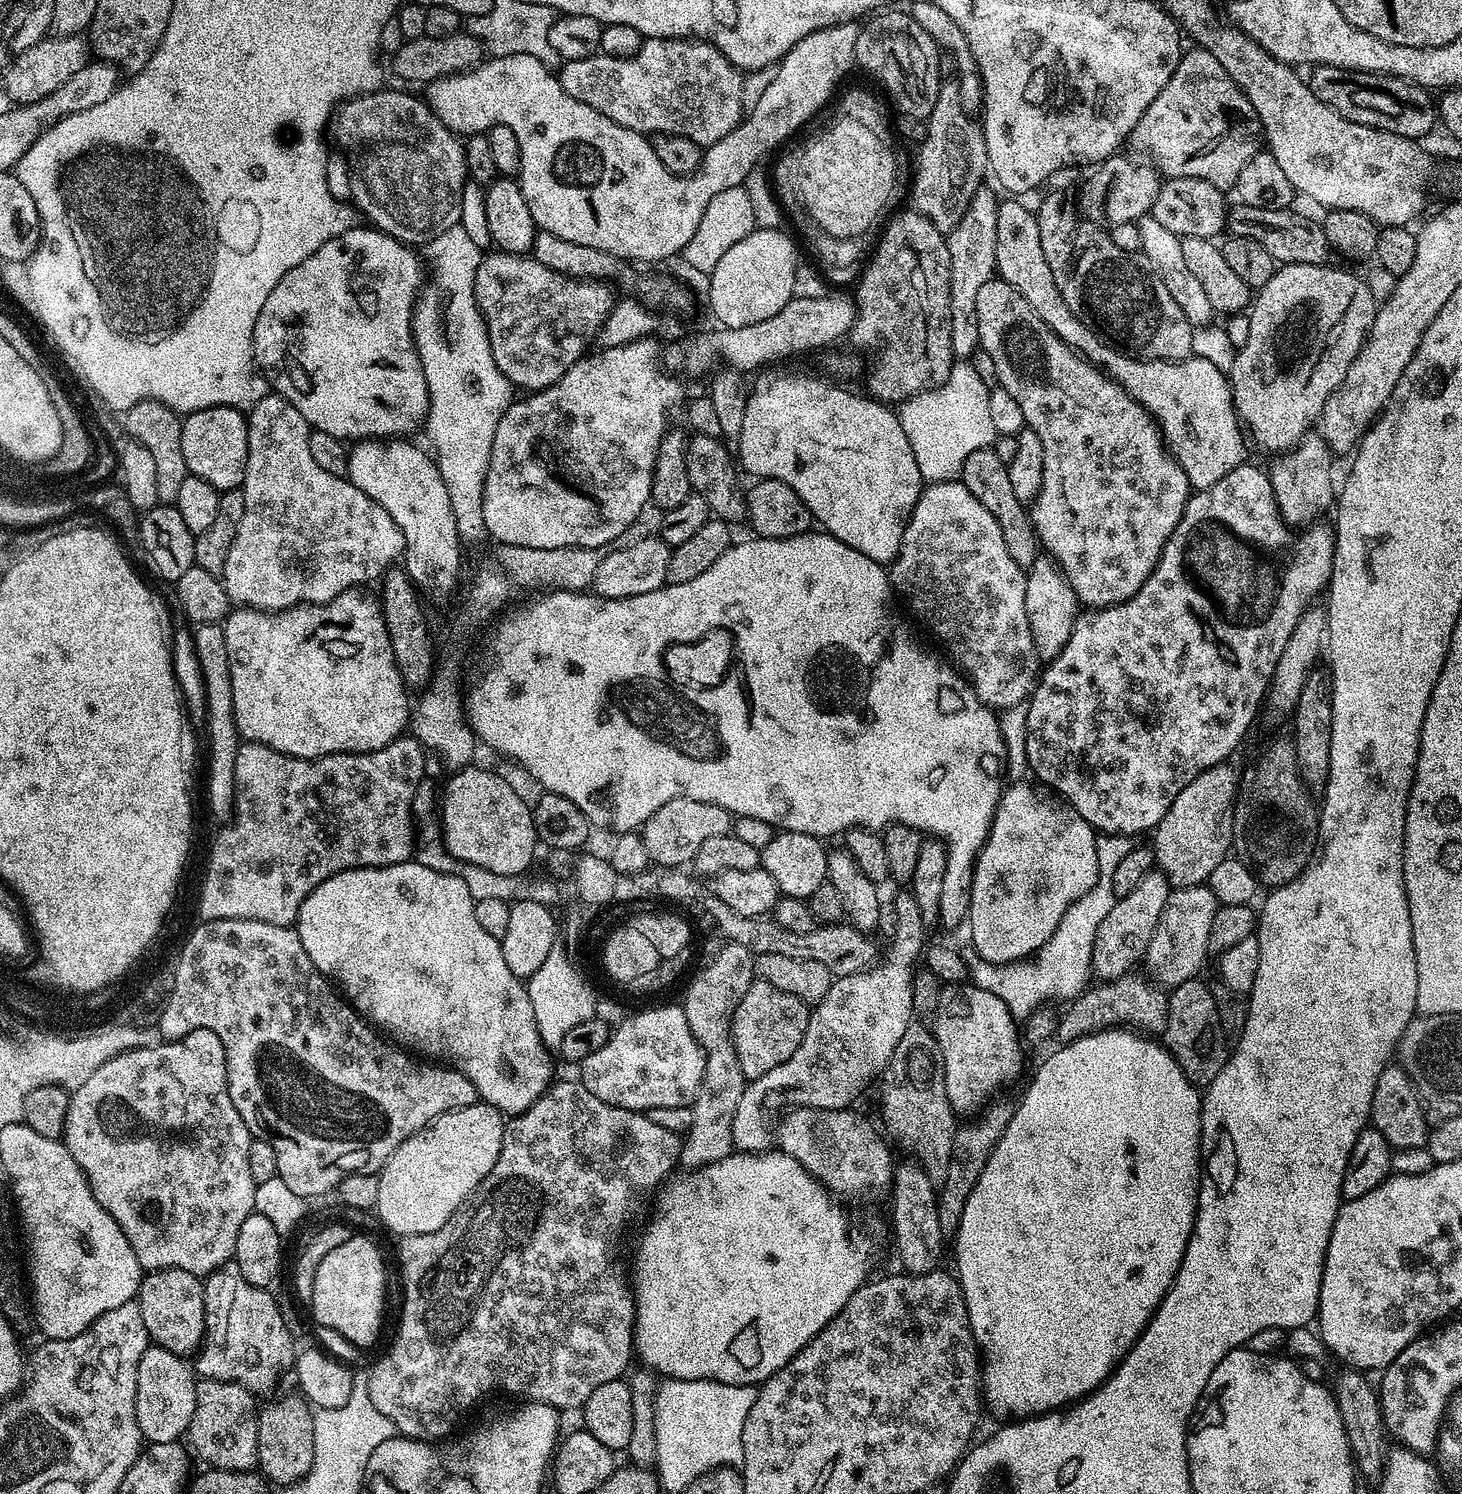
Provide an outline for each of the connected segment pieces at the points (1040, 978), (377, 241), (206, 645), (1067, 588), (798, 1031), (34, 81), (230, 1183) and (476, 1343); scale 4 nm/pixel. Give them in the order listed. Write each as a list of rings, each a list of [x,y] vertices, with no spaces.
[[[1107,834],[1101,835],[1096,845],[1098,846],[1098,870],[1100,871],[1096,885],[1082,898],[1072,903],[1070,910],[1066,910],[1066,914],[1062,914],[1062,922],[1058,922],[1058,930],[1050,934],[1050,938],[1035,954],[1007,965],[1008,984],[1004,984],[1004,976],[1000,973],[1003,971],[993,971],[996,973],[990,981],[992,992],[1008,1003],[1008,1009],[1018,1022],[1027,1021],[1037,1008],[1052,1002],[1048,1000],[1054,999],[1055,996],[1075,998],[1089,987],[1088,976],[1090,980],[1094,938],[1098,934],[1098,928],[1105,921],[1106,914],[1118,899],[1112,893],[1112,875],[1118,862],[1122,862],[1122,858],[1126,858],[1126,854],[1130,854],[1134,846],[1129,837]]]
[[[357,226],[318,246],[316,252],[312,252],[298,266],[294,266],[294,270],[287,272],[278,282],[278,286],[270,290],[266,304],[258,314],[258,322],[254,322],[252,355],[256,357],[257,369],[263,370],[262,375],[268,381],[271,391],[289,400],[294,410],[298,410],[298,414],[302,414],[302,418],[306,418],[306,422],[315,431],[334,434],[342,441],[359,442],[373,438],[408,438],[419,424],[421,427],[425,423],[428,414],[428,387],[422,364],[416,354],[416,343],[412,340],[412,309],[422,288],[422,260],[417,253],[416,257],[412,252],[415,251],[409,245],[400,243],[384,232],[378,232],[371,226]]]
[[[201,624],[194,631],[195,652],[199,666],[203,670],[204,689],[206,690],[207,714],[205,727],[210,740],[210,758],[206,776],[206,794],[211,814],[220,822],[229,821],[235,813],[236,779],[234,765],[240,745],[237,723],[234,722],[233,687],[230,683],[229,655],[226,649],[226,636],[223,625]]]
[[[1047,554],[1037,556],[1036,560],[1026,569],[1026,618],[1030,622],[1030,632],[1034,638],[1036,654],[1041,661],[1047,662],[1055,658],[1066,646],[1066,638],[1070,638],[1070,630],[1078,615],[1078,601],[1070,582],[1064,577],[1063,570],[1056,565],[1055,560]]]
[[[759,978],[753,979],[752,985],[742,994],[738,1006],[732,1015],[732,1041],[734,1054],[738,1058],[738,1066],[742,1070],[745,1081],[762,1078],[762,1074],[770,1074],[774,1066],[782,1066],[798,1046],[802,1046],[802,1034],[808,1025],[809,1005],[803,1004],[794,994],[786,994],[786,990],[778,990],[778,986],[770,986],[770,982]]]
[[[49,35],[38,46],[30,50],[17,52],[11,57],[7,68],[3,69],[4,88],[8,91],[11,103],[16,106],[36,104],[42,98],[54,94],[62,82],[70,82],[78,70],[82,70],[90,56],[90,48],[83,35],[57,36]]]
[[[195,1028],[181,1040],[169,1040],[149,1049],[130,1049],[128,1052],[119,1053],[103,1062],[86,1082],[75,1085],[68,1098],[62,1142],[70,1150],[74,1162],[78,1162],[78,1166],[86,1174],[94,1198],[98,1198],[98,1202],[107,1210],[110,1218],[118,1222],[122,1234],[126,1234],[134,1254],[138,1254],[141,1269],[177,1268],[206,1278],[235,1257],[238,1230],[242,1230],[242,1222],[246,1222],[255,1206],[257,1184],[254,1182],[254,1174],[250,1174],[250,1142],[253,1139],[254,1133],[248,1129],[246,1122],[242,1122],[242,1114],[234,1110],[234,1102],[228,1093],[226,1050],[218,1034],[214,1034],[214,1030]]]
[[[579,1079],[559,1080],[526,1111],[505,1123],[502,1150],[498,1154],[498,1162],[494,1162],[494,1170],[486,1174],[467,1202],[448,1219],[446,1226],[430,1234],[414,1234],[399,1241],[400,1272],[404,1275],[404,1309],[400,1312],[400,1329],[388,1353],[373,1366],[372,1372],[367,1373],[370,1402],[374,1402],[386,1418],[390,1418],[393,1429],[399,1435],[409,1436],[411,1440],[433,1442],[447,1437],[460,1414],[468,1411],[474,1400],[486,1395],[491,1388],[522,1396],[520,1398],[528,1402],[549,1404],[557,1410],[580,1410],[586,1398],[590,1398],[602,1382],[621,1379],[629,1371],[628,1363],[634,1360],[632,1326],[636,1317],[636,1301],[629,1281],[626,1276],[624,1280],[619,1266],[612,1261],[612,1243],[619,1238],[620,1228],[626,1227],[628,1219],[639,1210],[640,1200],[648,1195],[649,1199],[669,1179],[673,1171],[671,1168],[679,1165],[682,1136],[679,1132],[665,1130],[650,1122],[645,1113],[610,1106],[610,1102],[594,1098],[594,1094],[590,1094]]]

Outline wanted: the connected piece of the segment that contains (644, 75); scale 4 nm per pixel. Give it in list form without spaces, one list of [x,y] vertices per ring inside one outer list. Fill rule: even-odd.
[[[670,38],[645,39],[632,56],[614,58],[597,54],[590,58],[566,60],[558,69],[558,83],[572,100],[583,107],[593,108],[597,116],[605,116],[618,126],[626,126],[637,134],[685,136],[690,142],[707,146],[726,138],[745,115],[741,91],[744,76],[724,57],[714,44],[707,40],[671,40]]]

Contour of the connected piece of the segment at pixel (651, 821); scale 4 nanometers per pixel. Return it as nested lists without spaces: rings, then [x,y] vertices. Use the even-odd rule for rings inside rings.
[[[685,796],[666,802],[642,826],[642,835],[646,854],[653,865],[664,868],[679,868],[691,865],[694,854],[698,854],[698,846],[709,838],[718,838],[718,834],[732,832],[734,828],[733,813],[722,806],[714,806],[710,802],[687,800]]]

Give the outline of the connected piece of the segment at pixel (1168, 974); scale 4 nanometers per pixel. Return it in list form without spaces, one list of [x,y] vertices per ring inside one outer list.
[[[1207,883],[1169,891],[1168,901],[1162,910],[1162,918],[1158,918],[1158,926],[1146,957],[1147,975],[1157,985],[1175,986],[1201,975],[1200,967],[1204,959],[1210,956],[1210,926],[1214,922],[1217,907],[1217,898]]]

